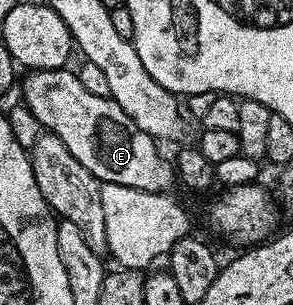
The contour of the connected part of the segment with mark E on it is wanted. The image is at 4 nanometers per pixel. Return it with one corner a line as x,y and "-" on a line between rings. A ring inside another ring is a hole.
68,67
33,69
23,74
22,104
31,111
34,119
38,119
38,123
47,132
58,135
58,139
66,143
66,151
70,151
70,155
74,155
74,159
78,159
78,163
82,163
82,167
86,167
86,171
90,171
90,175
94,175
97,181
105,185
134,187
138,191
171,194
172,188
177,188
178,185
176,167
169,158
167,161
160,154
161,146
156,138
146,135
146,131
142,131
142,127
138,127
138,123
134,123
134,119
130,119
130,115
126,115
126,111
122,111
122,107
118,107
118,103
111,97
93,95
91,91
86,91
86,87
82,87
79,76
73,70
71,73
70,70
71,68

